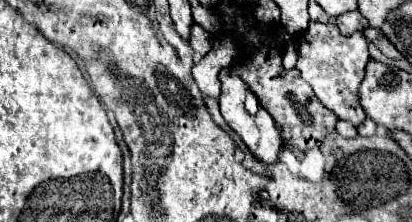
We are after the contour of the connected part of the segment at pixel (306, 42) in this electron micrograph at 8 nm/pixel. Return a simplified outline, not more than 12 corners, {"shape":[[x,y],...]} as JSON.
{"shape":[[312,22],[296,36],[302,78],[360,126],[368,42]]}

